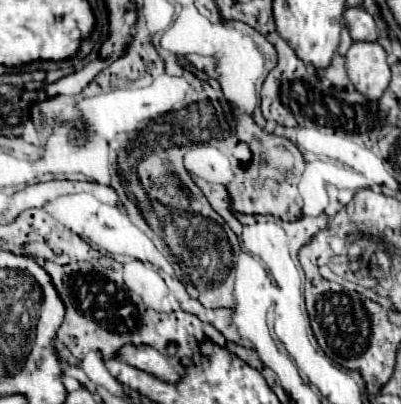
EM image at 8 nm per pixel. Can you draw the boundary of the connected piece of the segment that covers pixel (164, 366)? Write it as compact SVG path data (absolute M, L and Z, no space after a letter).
M127 344L119 350L117 354L123 362L127 362L129 366L135 366L147 374L153 374L157 376L159 380L163 382L169 382L169 384L177 384L181 380L181 374L177 372L177 368L169 362L167 356L163 356L161 352L157 352L155 348L151 346L133 346L133 344Z

